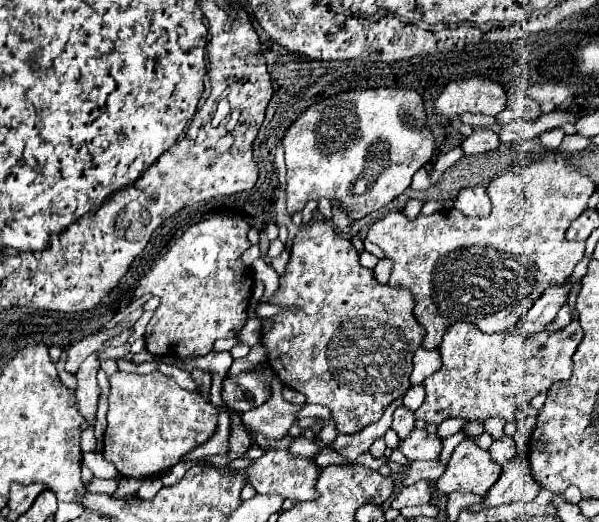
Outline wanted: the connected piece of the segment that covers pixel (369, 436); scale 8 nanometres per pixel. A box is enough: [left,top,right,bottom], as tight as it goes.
[331,399,401,463]

